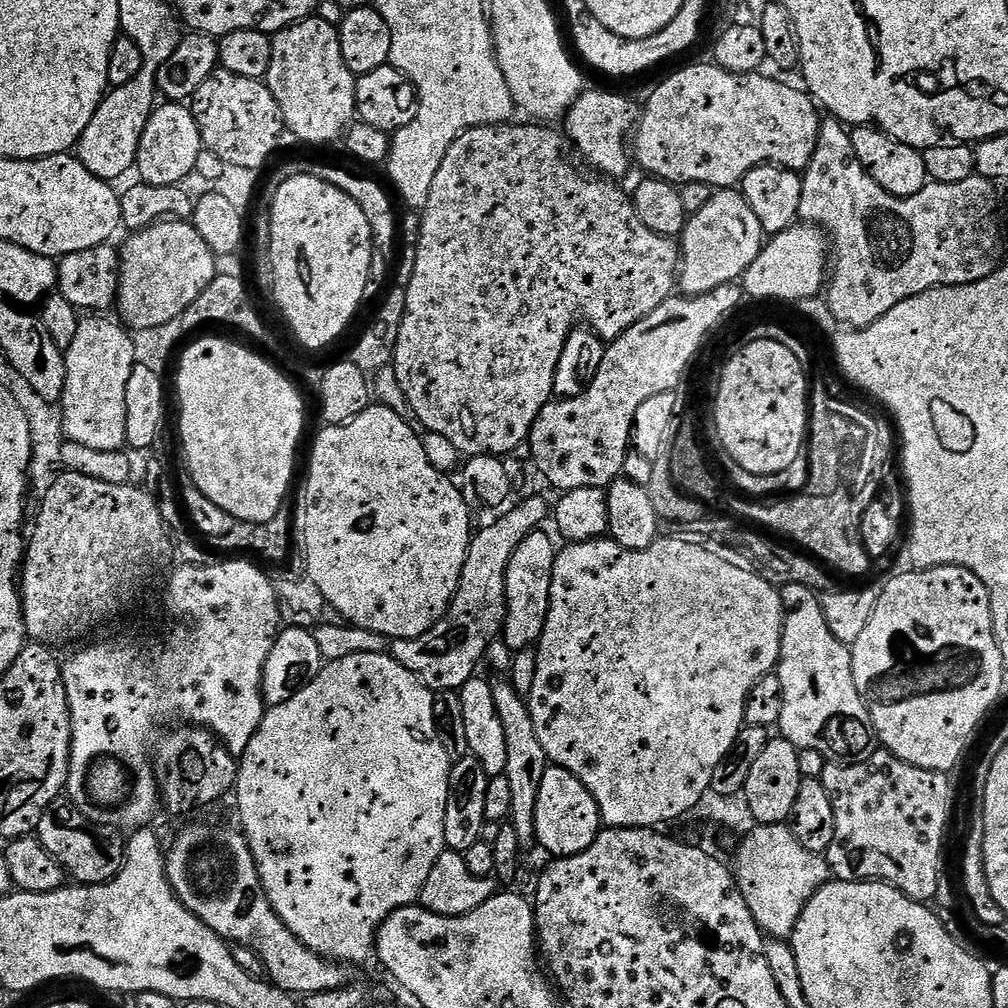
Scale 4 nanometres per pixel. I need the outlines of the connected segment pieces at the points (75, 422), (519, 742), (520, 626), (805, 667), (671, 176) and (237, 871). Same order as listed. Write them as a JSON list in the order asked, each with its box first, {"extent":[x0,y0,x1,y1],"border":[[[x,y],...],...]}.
[{"extent":[60,314,137,452],"border":[[[86,314],[81,317],[74,341],[71,342],[70,346],[64,352],[64,365],[67,368],[67,376],[60,407],[64,420],[64,435],[69,441],[86,446],[86,448],[92,448],[92,450],[119,452],[127,445],[128,440],[128,435],[126,434],[126,385],[130,382],[130,376],[137,365],[137,360],[135,358],[134,339],[131,333],[121,323],[117,321],[114,321],[114,323],[106,319],[108,318],[98,314]]]},{"extent":[492,679,550,850],"border":[[[511,679],[492,684],[494,704],[498,706],[498,718],[502,718],[502,730],[506,730],[506,770],[503,776],[510,782],[510,824],[517,831],[521,849],[528,850],[536,844],[536,807],[538,792],[542,790],[542,778],[550,761],[542,742],[538,742],[538,730],[534,730],[534,718],[528,709],[527,699],[513,686]]]},{"extent":[502,530,558,650],"border":[[[537,530],[521,542],[518,550],[514,550],[514,558],[510,558],[510,566],[506,570],[508,616],[504,620],[502,640],[505,640],[512,650],[531,649],[544,633],[557,551],[558,544],[555,544],[544,530]]]},{"extent":[778,584,878,780],"border":[[[786,584],[780,588],[782,602],[790,611],[784,621],[784,641],[780,651],[778,675],[782,682],[782,718],[778,725],[781,737],[795,746],[800,752],[800,774],[806,780],[818,780],[824,775],[826,757],[820,752],[828,752],[827,759],[832,762],[859,762],[868,760],[878,750],[878,737],[864,699],[854,686],[852,673],[852,653],[849,645],[838,642],[822,614],[817,593],[801,584]]]},{"extent":[634,62,821,190],"border":[[[715,62],[709,64],[688,64],[677,72],[672,72],[652,92],[648,105],[642,108],[638,116],[638,123],[634,129],[634,160],[645,168],[645,173],[653,177],[669,182],[702,182],[710,185],[714,190],[732,190],[743,185],[746,174],[750,170],[761,168],[763,164],[779,164],[782,168],[788,168],[792,172],[803,173],[816,152],[816,143],[820,137],[821,109],[807,91],[799,87],[791,88],[780,80],[771,80],[768,76],[762,76],[759,71],[750,73],[730,73],[722,69]]]},{"extent":[166,824,349,994],"border":[[[192,824],[177,834],[172,849],[167,849],[166,863],[172,891],[186,906],[186,910],[193,912],[202,922],[206,922],[206,926],[210,926],[210,930],[214,930],[214,934],[228,941],[229,945],[245,944],[246,947],[253,948],[260,955],[260,960],[268,971],[267,979],[283,992],[311,994],[322,990],[338,990],[349,983],[349,969],[345,965],[329,962],[314,950],[310,950],[282,922],[282,918],[276,913],[260,885],[258,866],[248,845],[248,837],[239,827],[227,828],[224,824]]]}]

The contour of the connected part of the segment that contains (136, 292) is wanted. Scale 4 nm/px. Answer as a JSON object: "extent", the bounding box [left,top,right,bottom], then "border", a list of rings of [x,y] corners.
{"extent":[118,218,218,330],"border":[[[171,218],[151,224],[141,232],[132,232],[129,240],[122,247],[122,287],[118,293],[119,319],[129,329],[163,330],[167,324],[172,324],[185,311],[191,309],[192,304],[210,286],[210,282],[218,275],[217,257],[208,249],[206,242],[202,242],[202,234],[192,227],[191,223]]]}

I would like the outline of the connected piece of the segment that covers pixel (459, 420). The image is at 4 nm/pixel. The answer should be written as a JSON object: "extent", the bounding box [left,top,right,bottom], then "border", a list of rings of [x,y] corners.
{"extent":[394,122,682,458],"border":[[[540,122],[516,123],[471,128],[458,137],[450,150],[446,150],[446,158],[442,158],[442,166],[438,166],[434,186],[430,186],[430,202],[426,202],[422,210],[417,262],[410,286],[405,290],[406,306],[396,346],[394,367],[398,382],[412,407],[412,416],[420,419],[430,431],[437,432],[442,439],[449,440],[458,451],[465,452],[468,458],[504,458],[507,452],[514,451],[519,444],[523,445],[532,432],[532,423],[553,399],[552,387],[558,358],[562,358],[564,343],[572,329],[584,325],[605,342],[616,340],[627,328],[658,310],[658,306],[662,306],[662,302],[677,291],[682,263],[682,252],[675,239],[654,234],[654,230],[650,230],[650,226],[643,224],[635,214],[628,213],[627,216],[624,213],[626,192],[624,196],[615,179],[572,165],[568,157],[569,145],[559,131],[556,133],[552,129],[555,127]]]}

